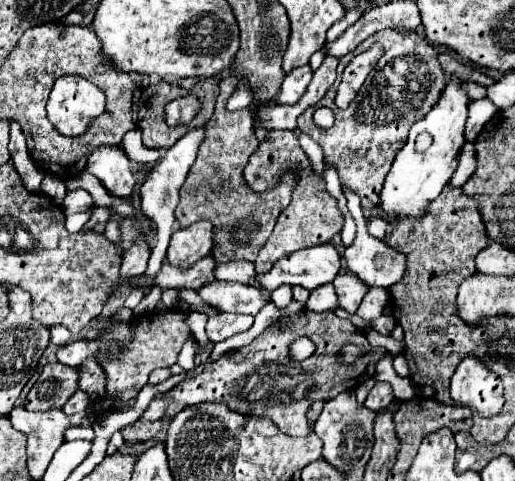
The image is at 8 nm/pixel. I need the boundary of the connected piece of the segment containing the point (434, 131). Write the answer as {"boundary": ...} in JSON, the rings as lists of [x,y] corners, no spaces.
{"boundary":[[[451,75],[445,89],[441,91],[439,101],[423,119],[413,123],[407,145],[397,153],[381,191],[383,211],[397,213],[399,217],[421,217],[425,213],[427,205],[449,183],[457,167],[459,151],[465,143],[467,107],[469,95],[463,89],[463,81],[457,75]]]}

